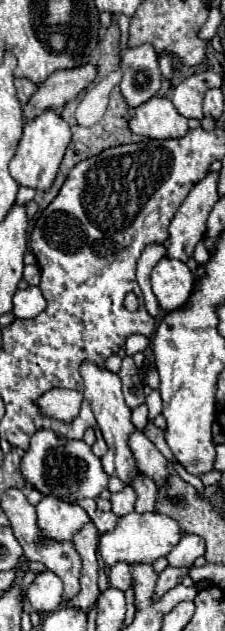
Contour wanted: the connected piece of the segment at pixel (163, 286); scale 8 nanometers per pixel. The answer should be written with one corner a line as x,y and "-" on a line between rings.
165,256
153,268
151,284
159,306
169,312
189,300
189,294
193,290
193,272
187,268
185,262

